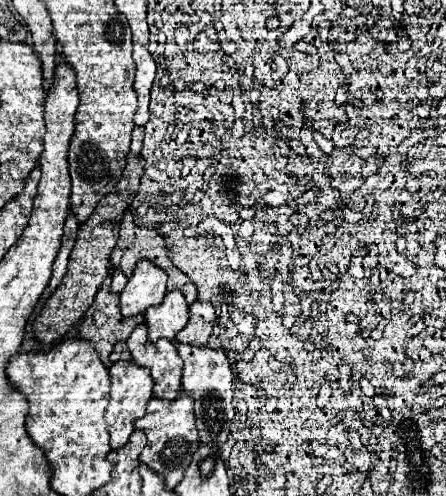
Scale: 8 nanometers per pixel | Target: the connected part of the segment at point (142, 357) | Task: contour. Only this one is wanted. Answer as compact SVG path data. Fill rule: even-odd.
M140 324L128 338L128 350L138 366L150 368L154 378L154 396L174 400L182 388L180 386L182 360L180 354L176 352L176 346L170 340L150 342L146 324Z

